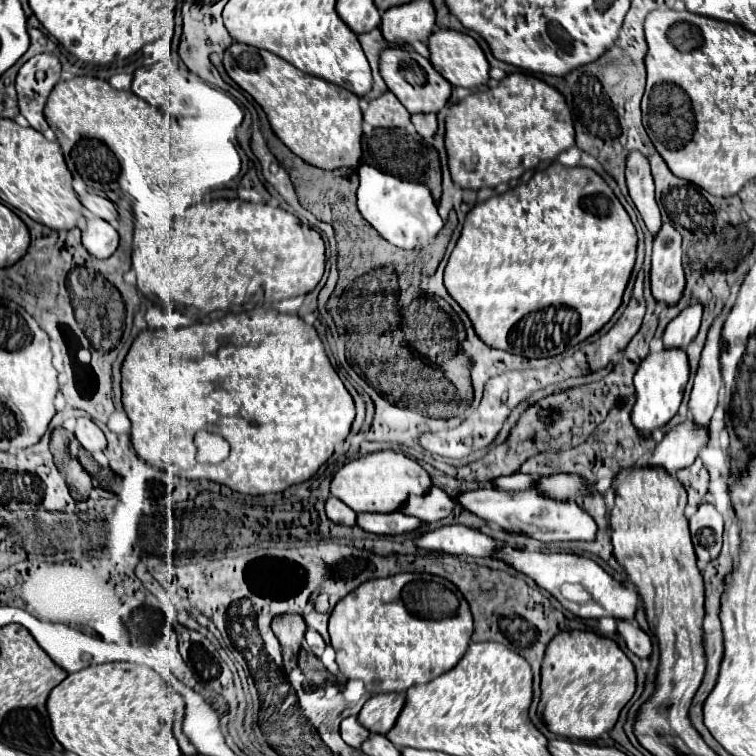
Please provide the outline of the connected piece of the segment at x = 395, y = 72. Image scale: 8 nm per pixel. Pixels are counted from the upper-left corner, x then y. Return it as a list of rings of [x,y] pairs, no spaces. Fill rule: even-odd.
[[[385,49],[381,53],[379,69],[387,87],[395,93],[395,97],[405,105],[409,113],[439,113],[451,95],[449,81],[437,75],[435,69],[429,65],[429,59],[419,55],[417,51]]]

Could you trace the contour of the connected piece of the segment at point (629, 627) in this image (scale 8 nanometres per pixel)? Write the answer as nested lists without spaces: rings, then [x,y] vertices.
[[[619,619],[617,621],[617,631],[625,639],[627,647],[635,655],[639,655],[641,659],[647,659],[647,655],[651,653],[651,639],[649,639],[649,635],[637,623],[633,623],[633,621],[621,621]]]

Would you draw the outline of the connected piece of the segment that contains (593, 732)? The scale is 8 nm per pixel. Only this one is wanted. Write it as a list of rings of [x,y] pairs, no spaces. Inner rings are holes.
[[[563,631],[553,637],[553,641],[545,649],[545,659],[541,667],[541,683],[543,683],[543,695],[549,695],[545,703],[545,723],[551,733],[563,735],[563,737],[575,737],[575,739],[597,739],[601,733],[609,731],[625,703],[635,693],[635,669],[629,657],[619,649],[619,645],[613,639],[601,637],[593,631]]]

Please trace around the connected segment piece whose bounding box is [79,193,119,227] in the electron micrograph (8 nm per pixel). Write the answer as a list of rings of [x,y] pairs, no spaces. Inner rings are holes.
[[[83,193],[83,195],[79,195],[79,201],[81,201],[91,213],[95,213],[97,217],[105,219],[105,221],[111,223],[113,227],[119,227],[117,209],[115,209],[115,205],[113,205],[109,199],[99,197],[99,195],[93,195],[93,193]]]

